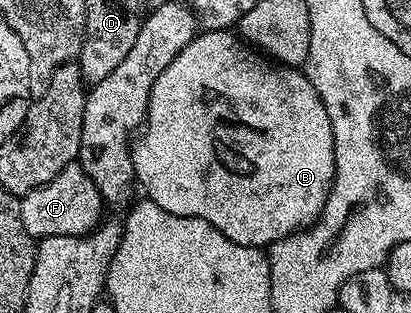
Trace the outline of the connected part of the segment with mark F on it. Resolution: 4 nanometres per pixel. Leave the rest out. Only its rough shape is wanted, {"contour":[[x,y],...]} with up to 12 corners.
{"contour":[[81,163],[21,196],[35,240],[88,235],[104,200]]}

